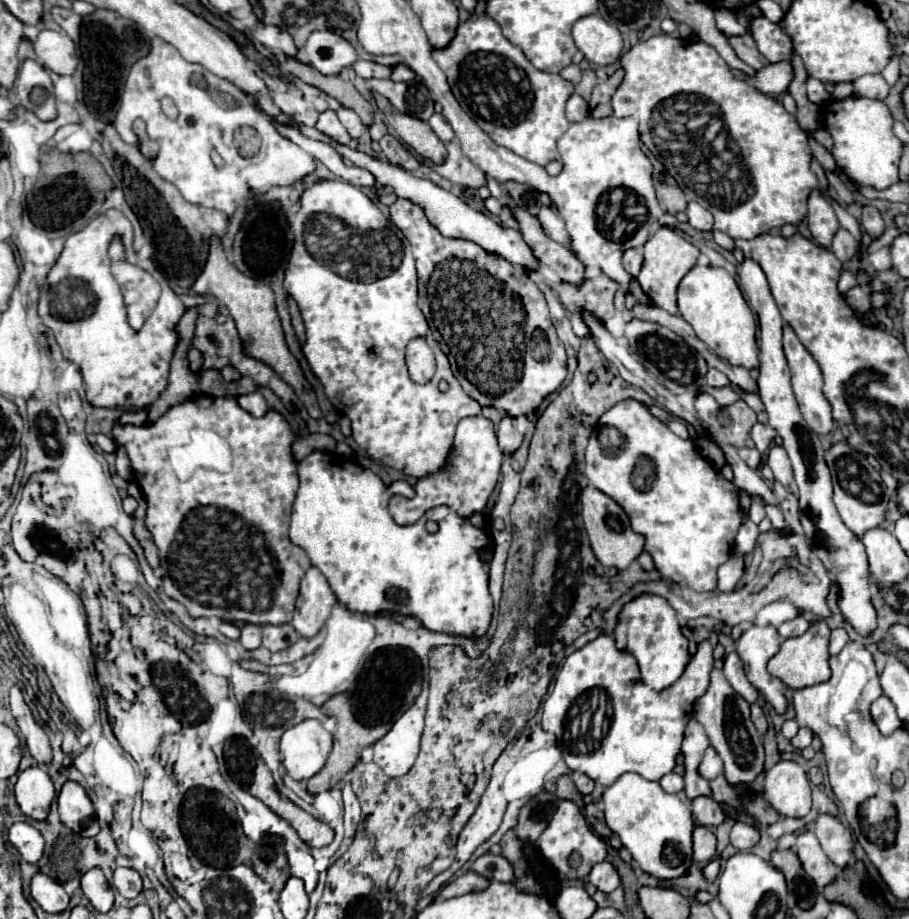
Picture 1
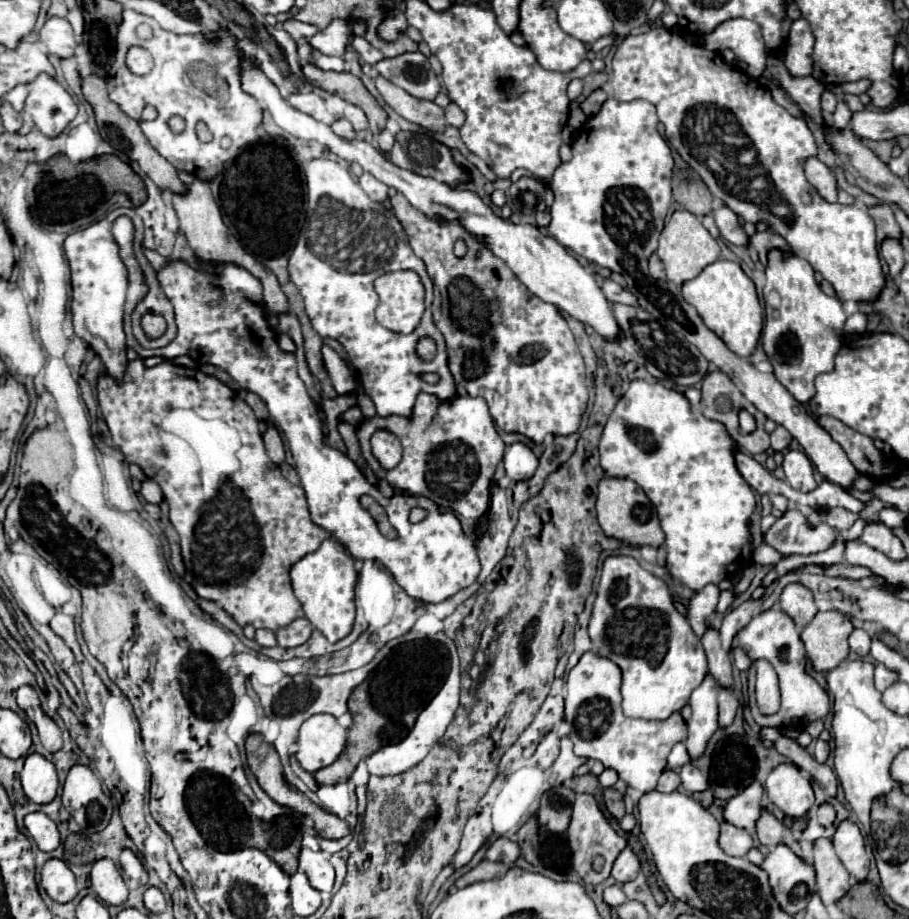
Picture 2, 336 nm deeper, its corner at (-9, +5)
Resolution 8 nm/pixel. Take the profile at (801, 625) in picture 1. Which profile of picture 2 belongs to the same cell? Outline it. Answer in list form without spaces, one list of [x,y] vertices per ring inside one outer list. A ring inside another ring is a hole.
[[[788,584],[778,600],[778,606],[794,620],[798,630],[802,630],[818,612],[812,592],[802,584]]]

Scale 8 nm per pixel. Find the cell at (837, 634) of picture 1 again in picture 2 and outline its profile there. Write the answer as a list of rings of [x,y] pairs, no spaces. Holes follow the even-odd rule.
[[[856,628],[856,630],[850,634],[848,642],[850,642],[850,650],[856,652],[858,656],[866,656],[866,654],[870,652],[870,636],[866,634],[866,630]]]

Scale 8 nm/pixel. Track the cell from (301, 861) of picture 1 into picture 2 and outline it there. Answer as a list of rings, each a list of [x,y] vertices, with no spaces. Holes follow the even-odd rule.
[[[302,846],[298,870],[308,876],[310,884],[318,892],[330,892],[332,890],[332,886],[334,886],[334,868],[332,868],[328,856],[322,850],[312,850],[308,846]]]

